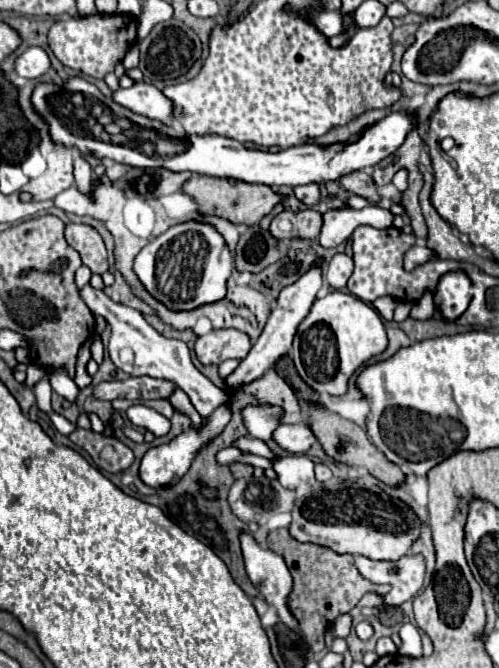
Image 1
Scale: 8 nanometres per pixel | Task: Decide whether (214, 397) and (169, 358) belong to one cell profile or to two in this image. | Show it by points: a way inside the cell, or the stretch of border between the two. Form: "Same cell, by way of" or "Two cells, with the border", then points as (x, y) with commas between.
Same cell, by way of (169, 359)

